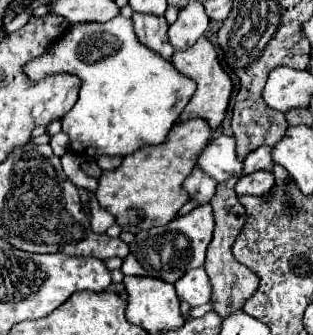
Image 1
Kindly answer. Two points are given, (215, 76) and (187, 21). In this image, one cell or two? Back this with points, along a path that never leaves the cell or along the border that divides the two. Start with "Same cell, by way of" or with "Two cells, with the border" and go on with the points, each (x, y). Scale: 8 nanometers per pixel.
Two cells, with the border (175, 50), (187, 49), (188, 47), (194, 45), (194, 43), (196, 43), (196, 41), (200, 39), (200, 37), (205, 36)

